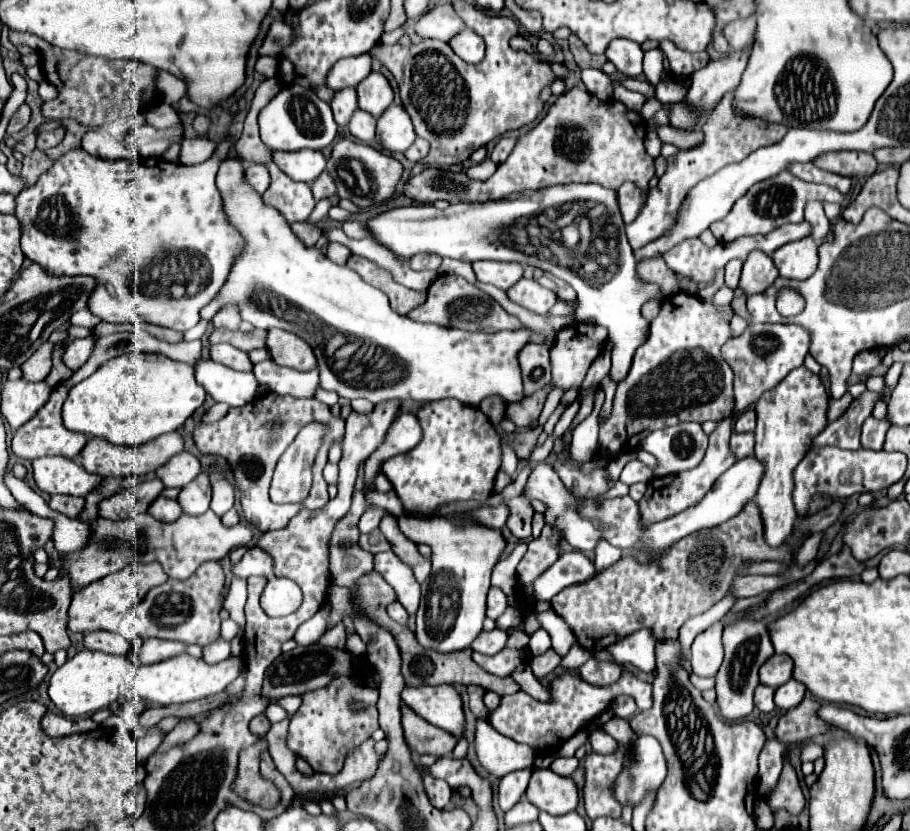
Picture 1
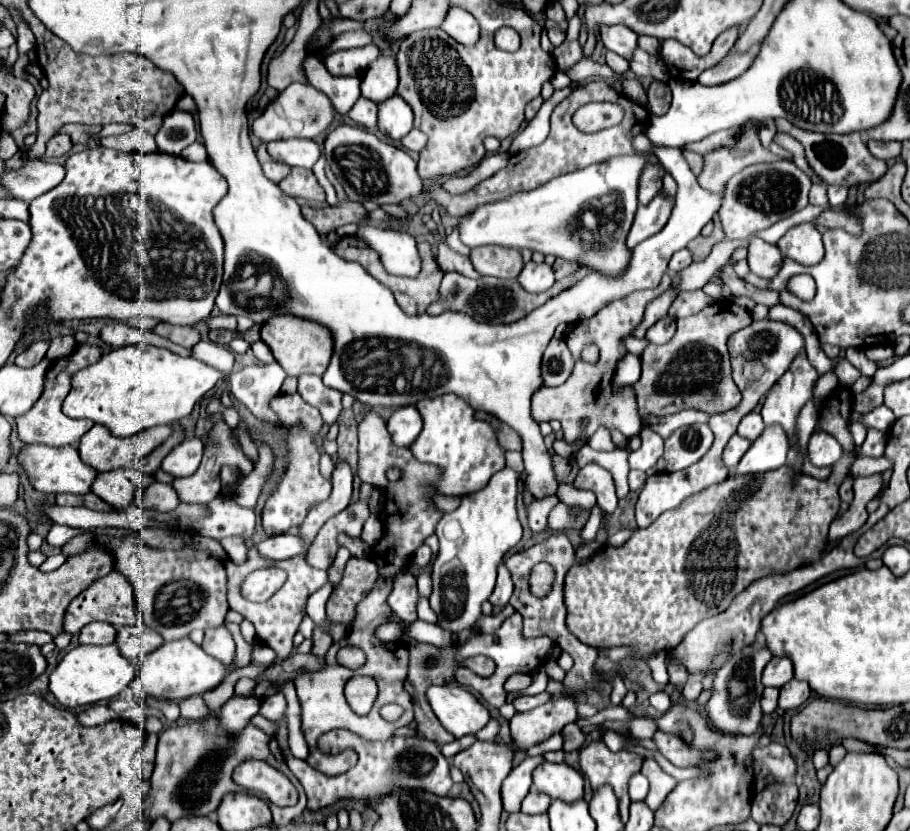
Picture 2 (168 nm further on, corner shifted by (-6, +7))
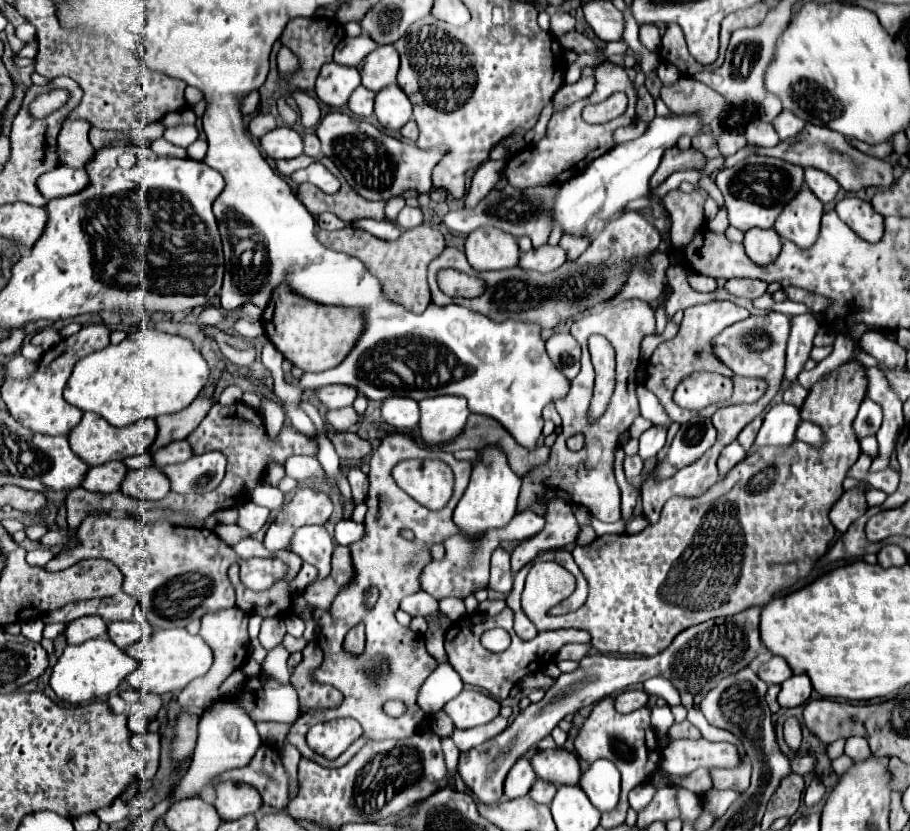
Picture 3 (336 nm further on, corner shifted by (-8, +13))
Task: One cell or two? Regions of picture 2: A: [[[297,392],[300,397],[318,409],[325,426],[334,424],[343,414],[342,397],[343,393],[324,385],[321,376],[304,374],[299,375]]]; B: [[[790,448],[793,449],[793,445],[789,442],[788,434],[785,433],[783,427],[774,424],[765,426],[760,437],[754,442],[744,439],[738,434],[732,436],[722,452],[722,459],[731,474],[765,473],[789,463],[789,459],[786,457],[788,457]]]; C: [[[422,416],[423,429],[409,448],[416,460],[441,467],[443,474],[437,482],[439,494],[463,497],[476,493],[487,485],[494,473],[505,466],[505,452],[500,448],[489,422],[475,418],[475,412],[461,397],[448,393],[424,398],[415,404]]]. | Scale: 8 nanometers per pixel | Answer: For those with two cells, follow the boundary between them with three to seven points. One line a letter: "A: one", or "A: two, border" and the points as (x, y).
A: one
B: two, border (752, 442), (736, 466), (730, 471)
C: one

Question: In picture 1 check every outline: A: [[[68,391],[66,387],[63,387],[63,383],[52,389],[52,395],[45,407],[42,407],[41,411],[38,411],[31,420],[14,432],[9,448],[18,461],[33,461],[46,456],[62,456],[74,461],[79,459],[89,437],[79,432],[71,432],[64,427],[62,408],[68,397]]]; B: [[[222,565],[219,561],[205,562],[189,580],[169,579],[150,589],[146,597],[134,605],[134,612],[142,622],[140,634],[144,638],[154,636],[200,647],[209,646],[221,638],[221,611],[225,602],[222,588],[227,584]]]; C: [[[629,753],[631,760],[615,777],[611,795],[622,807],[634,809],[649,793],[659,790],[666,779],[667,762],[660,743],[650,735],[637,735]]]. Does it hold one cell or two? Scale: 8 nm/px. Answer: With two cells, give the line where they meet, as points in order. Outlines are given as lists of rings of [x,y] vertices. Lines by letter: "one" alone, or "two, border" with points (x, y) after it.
A: one
B: one
C: one

